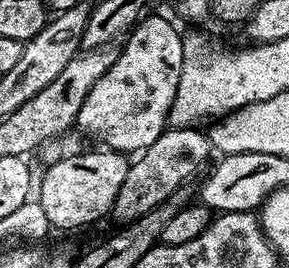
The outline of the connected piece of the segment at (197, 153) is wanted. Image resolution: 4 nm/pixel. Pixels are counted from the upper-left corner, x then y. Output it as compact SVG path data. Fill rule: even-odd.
M191 126L165 129L154 144L139 151L137 158L140 159L129 165L126 180L122 180L122 188L118 188L118 200L112 205L111 217L117 218L117 223L127 224L169 201L181 189L180 185L207 160L208 154L208 136L203 129Z

